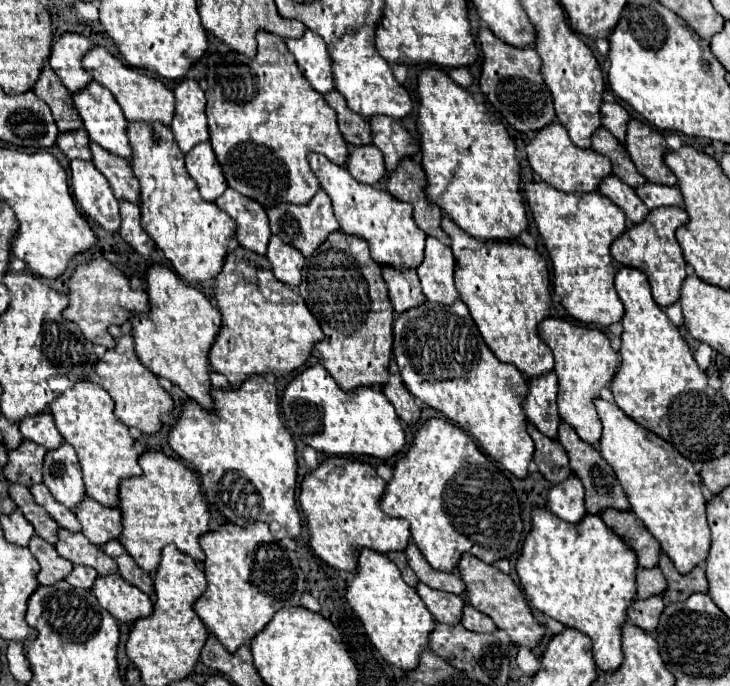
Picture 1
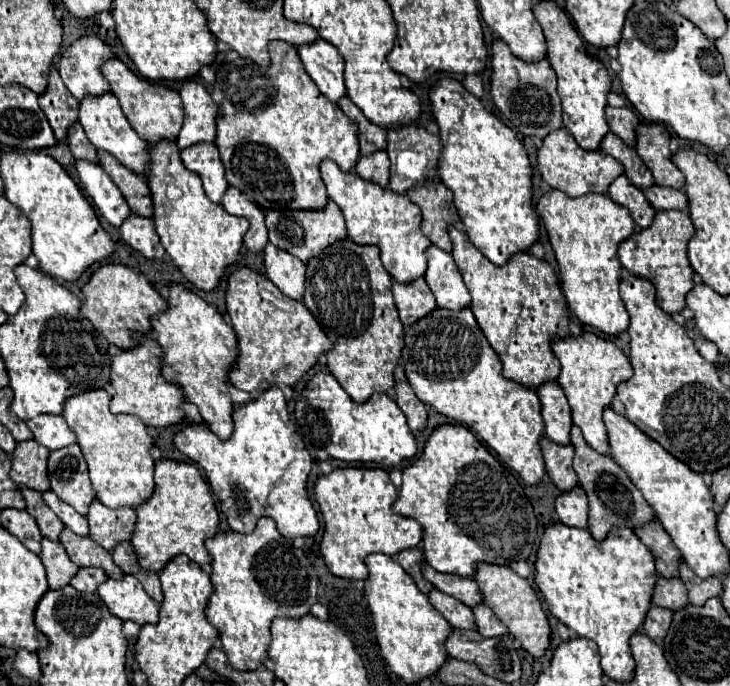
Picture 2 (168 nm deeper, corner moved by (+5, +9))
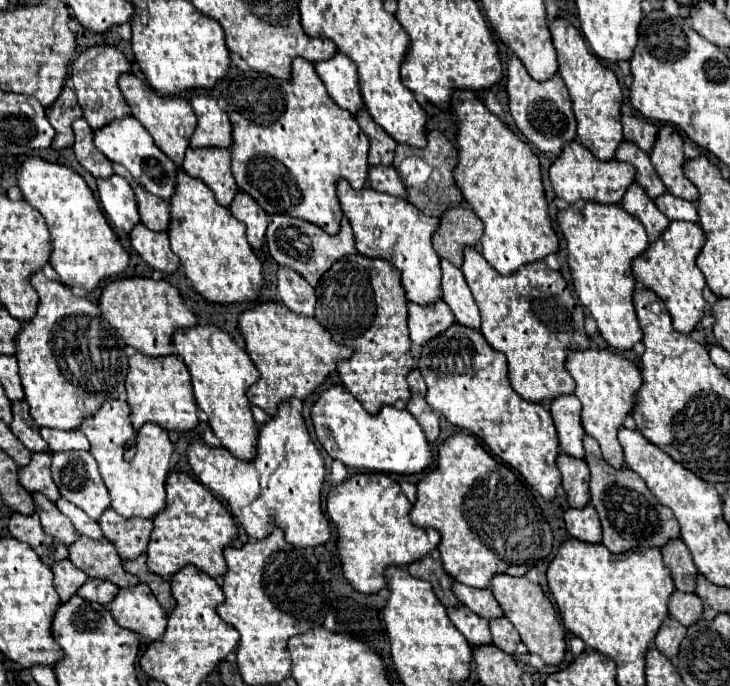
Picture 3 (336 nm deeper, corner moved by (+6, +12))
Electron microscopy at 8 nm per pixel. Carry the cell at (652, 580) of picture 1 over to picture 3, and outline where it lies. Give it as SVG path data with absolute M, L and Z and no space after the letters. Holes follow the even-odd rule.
M674 592L670 598L670 616L678 620L682 626L694 624L702 614L702 600L698 600L696 594L684 594L684 592Z

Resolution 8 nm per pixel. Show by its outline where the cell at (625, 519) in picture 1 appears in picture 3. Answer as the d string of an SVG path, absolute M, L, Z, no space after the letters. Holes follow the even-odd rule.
M672 540L668 546L662 548L662 556L664 556L664 564L674 572L676 590L694 592L698 572L686 544L682 540Z

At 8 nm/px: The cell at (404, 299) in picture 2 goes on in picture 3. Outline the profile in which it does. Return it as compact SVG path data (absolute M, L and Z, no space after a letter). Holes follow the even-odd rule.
M442 300L432 306L418 306L412 302L408 306L410 340L416 346L426 346L434 336L440 336L444 328L450 328L450 324L456 322L452 310Z

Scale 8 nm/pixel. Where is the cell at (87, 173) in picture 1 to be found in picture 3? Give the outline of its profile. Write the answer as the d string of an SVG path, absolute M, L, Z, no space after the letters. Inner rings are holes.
M114 174L108 180L98 180L98 192L104 212L114 226L124 232L130 232L136 224L140 224L138 204L126 178Z

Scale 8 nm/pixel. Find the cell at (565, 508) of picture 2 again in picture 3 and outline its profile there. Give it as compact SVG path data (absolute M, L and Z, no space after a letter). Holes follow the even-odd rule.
M586 506L582 510L570 508L564 514L566 520L566 530L570 532L572 538L588 542L588 544L600 544L602 542L602 528L598 514L592 506Z

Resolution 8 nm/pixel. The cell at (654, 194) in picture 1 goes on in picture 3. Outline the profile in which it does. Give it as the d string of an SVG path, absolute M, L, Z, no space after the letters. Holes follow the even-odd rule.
M664 194L656 200L658 208L668 216L668 220L684 220L684 222L698 222L698 208L696 204L676 198L672 194Z

